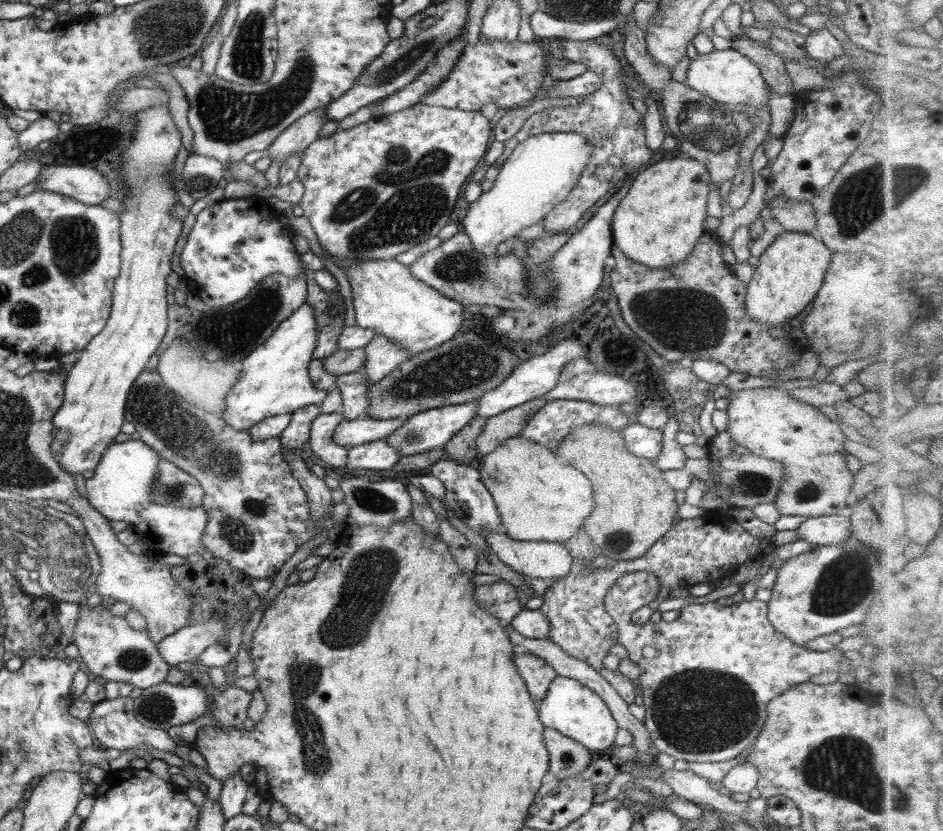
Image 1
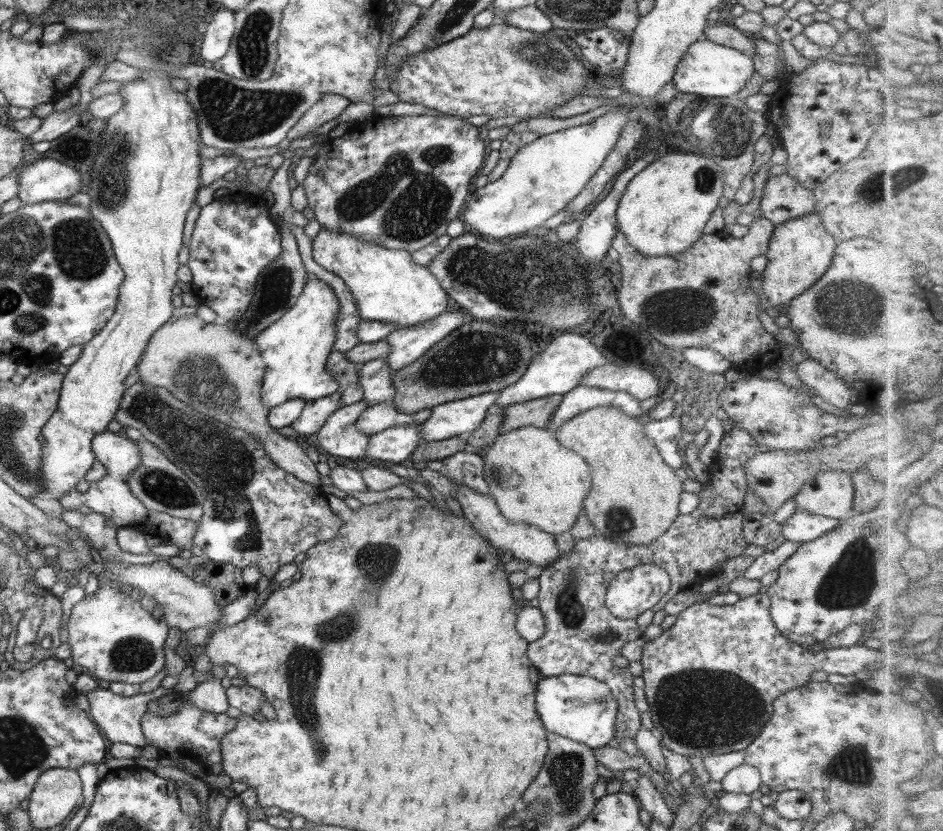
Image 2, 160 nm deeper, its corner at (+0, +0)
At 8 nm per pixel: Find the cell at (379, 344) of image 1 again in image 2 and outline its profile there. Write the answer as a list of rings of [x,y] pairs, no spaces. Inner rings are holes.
[[[454,305],[450,311],[440,314],[434,320],[400,327],[391,332],[390,336],[385,338],[391,346],[387,356],[389,367],[397,371],[416,362],[432,345],[462,326],[465,316],[466,312]]]

